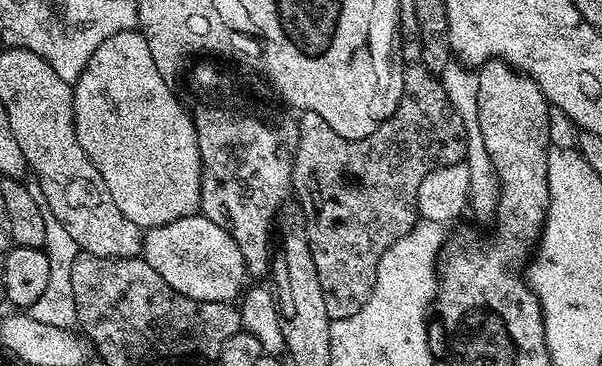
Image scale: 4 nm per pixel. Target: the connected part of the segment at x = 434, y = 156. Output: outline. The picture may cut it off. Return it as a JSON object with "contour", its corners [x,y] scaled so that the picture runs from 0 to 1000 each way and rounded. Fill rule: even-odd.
{"contour":[[[684,96],[668,104],[666,178],[673,260],[663,273],[654,314],[633,336],[620,369],[581,385],[560,369],[560,358],[553,358],[553,347],[547,347],[547,336],[527,314],[527,303],[498,306],[493,320],[497,388],[490,396],[483,500],[488,536],[497,536],[503,557],[502,590],[510,609],[513,686],[520,686],[527,762],[533,762],[533,795],[540,806],[540,850],[547,850],[551,877],[580,872],[593,861],[606,828],[613,828],[633,697],[640,697],[640,686],[646,686],[659,653],[666,653],[689,617],[696,577],[693,522],[699,522],[706,478],[721,462],[764,448],[779,418],[777,333],[771,314],[754,301],[734,219],[706,183],[701,101]]]}

